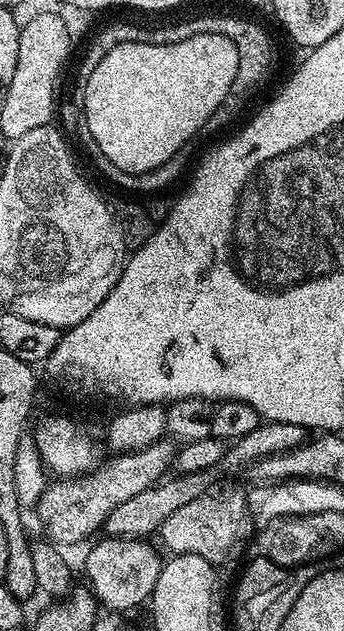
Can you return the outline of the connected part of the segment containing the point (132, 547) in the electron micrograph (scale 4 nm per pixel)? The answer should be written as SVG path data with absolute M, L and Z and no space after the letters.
M102 537L87 554L86 583L104 609L115 614L130 613L130 608L143 605L150 599L162 568L156 550L145 540L126 540L123 537Z

